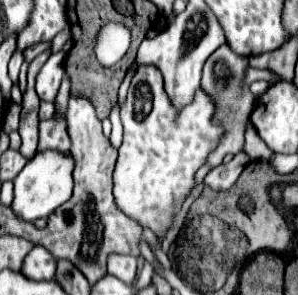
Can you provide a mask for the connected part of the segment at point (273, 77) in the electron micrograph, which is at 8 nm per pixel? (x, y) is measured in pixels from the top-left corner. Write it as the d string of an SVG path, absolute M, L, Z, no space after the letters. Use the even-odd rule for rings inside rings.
M248 67L246 69L246 77L244 77L244 83L250 85L252 81L258 81L258 79L268 79L268 81L282 81L282 77L270 69L254 69L254 67Z

